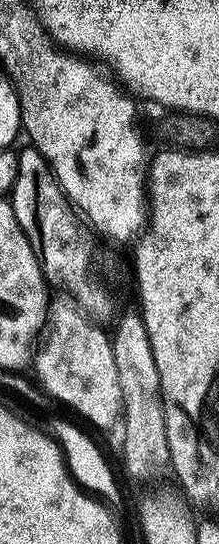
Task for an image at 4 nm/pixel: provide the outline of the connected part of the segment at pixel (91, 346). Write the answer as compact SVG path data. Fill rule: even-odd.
M53 296L49 300L47 332L34 349L35 380L51 400L53 397L54 400L69 405L74 412L81 413L90 424L97 425L100 429L108 429L115 421L117 424L121 420L124 412L122 387L118 387L118 367L114 367L112 339L107 332L103 333L96 326L99 324L77 304L76 297L65 296Z

